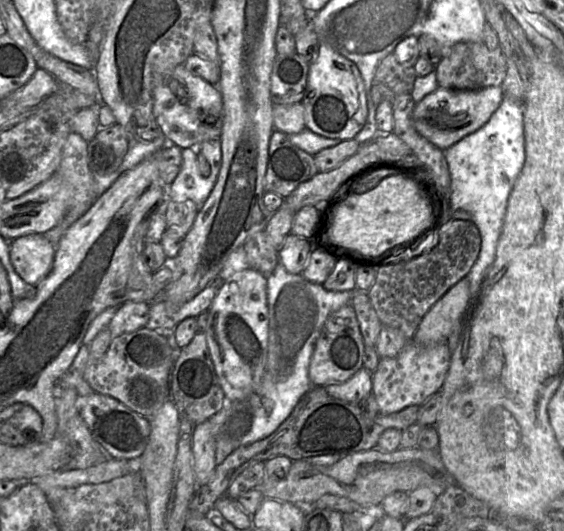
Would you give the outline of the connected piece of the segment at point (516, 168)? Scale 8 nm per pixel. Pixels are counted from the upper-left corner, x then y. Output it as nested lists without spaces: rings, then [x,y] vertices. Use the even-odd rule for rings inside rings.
[[[504,96],[500,106],[488,122],[477,131],[444,150],[451,176],[451,213],[462,205],[467,210],[457,213],[457,219],[471,220],[477,226],[480,237],[480,252],[466,278],[469,281],[471,298],[480,291],[484,275],[493,263],[497,243],[501,234],[508,199],[526,159],[521,101]]]

